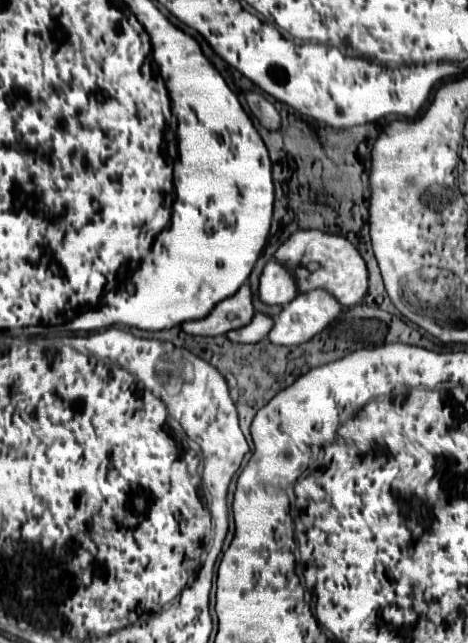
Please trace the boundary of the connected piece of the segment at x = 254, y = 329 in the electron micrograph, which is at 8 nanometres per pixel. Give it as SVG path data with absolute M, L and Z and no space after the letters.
M258 311L246 327L228 331L226 337L234 343L258 343L258 341L266 339L266 335L270 333L270 327L274 327L274 319L270 315Z

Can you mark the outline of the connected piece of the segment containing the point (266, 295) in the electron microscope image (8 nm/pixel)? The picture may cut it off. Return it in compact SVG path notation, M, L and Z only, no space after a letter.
M268 261L260 277L260 299L268 305L286 305L298 295L298 281L286 265Z

